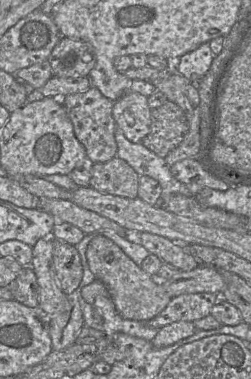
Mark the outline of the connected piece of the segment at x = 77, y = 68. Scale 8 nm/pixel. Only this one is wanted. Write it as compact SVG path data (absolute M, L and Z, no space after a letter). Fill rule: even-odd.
M62 37L47 61L54 77L88 76L95 66L96 56L89 43Z

